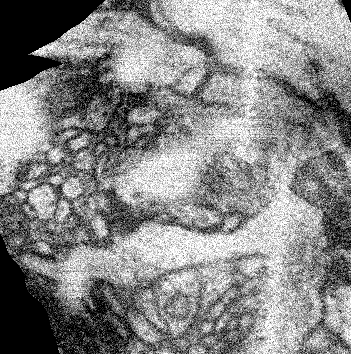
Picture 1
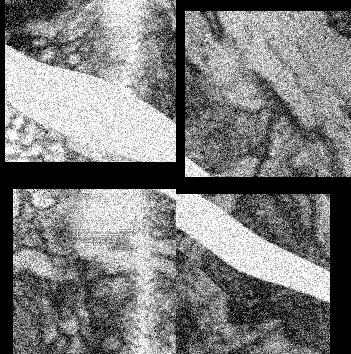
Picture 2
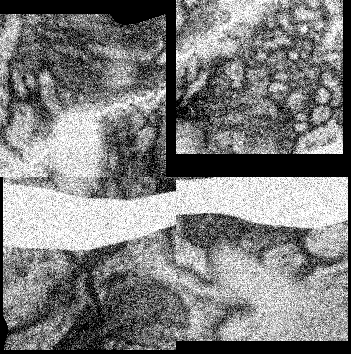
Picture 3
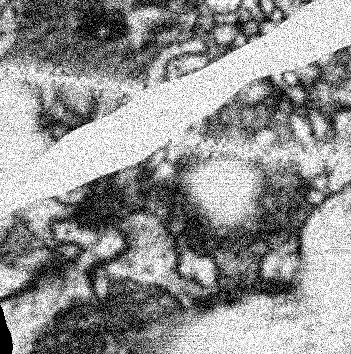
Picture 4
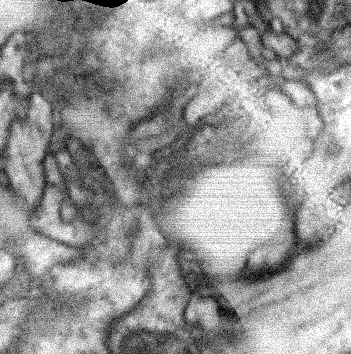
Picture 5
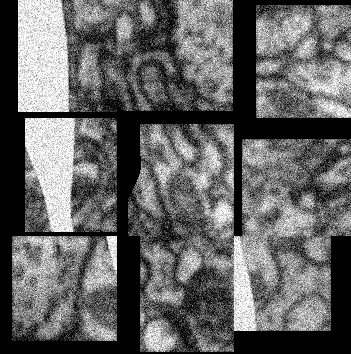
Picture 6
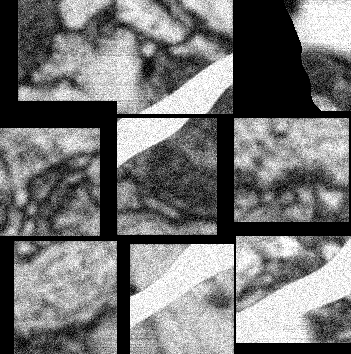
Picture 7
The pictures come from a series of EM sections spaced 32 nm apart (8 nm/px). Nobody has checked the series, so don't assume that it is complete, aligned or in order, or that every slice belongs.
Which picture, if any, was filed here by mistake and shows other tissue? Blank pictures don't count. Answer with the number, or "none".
6

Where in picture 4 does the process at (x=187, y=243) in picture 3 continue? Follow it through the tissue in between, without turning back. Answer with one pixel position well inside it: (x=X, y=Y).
(x=201, y=267)

